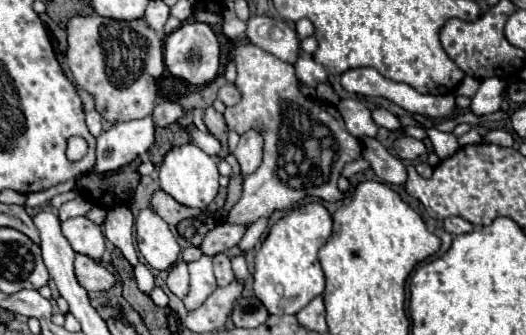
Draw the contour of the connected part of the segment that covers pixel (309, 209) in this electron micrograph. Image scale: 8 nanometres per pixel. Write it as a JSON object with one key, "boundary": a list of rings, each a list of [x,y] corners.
{"boundary":[[[319,202],[303,204],[277,220],[255,256],[255,296],[269,314],[297,314],[325,290],[325,276],[317,260],[317,250],[329,240],[333,228],[331,214]]]}

